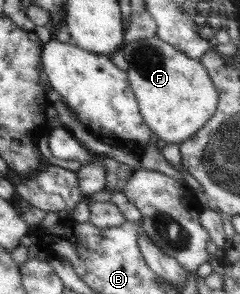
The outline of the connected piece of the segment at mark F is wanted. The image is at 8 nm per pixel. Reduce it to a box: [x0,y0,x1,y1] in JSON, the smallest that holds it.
[122,34,219,143]

